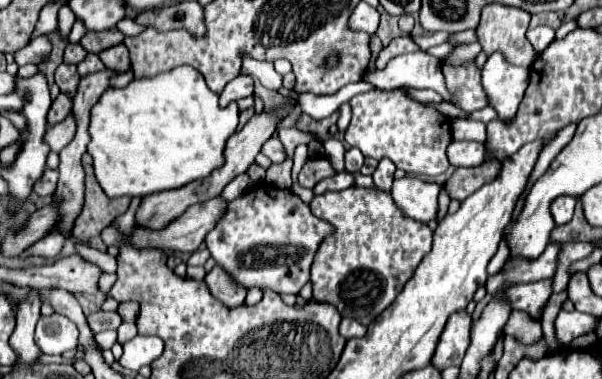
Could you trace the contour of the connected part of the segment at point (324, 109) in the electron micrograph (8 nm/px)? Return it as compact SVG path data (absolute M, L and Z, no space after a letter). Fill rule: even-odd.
M359 81L359 83L345 85L341 91L333 93L333 95L299 93L299 107L307 115L311 115L315 119L323 119L323 117L329 117L337 107L347 103L353 95L359 95L359 93L365 93L365 91L371 91L371 89L375 89L371 83Z

